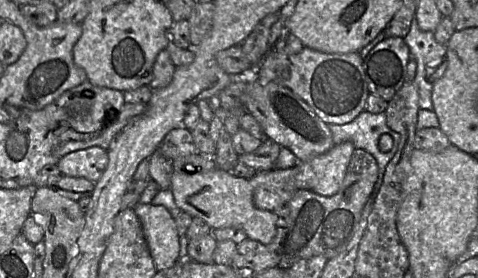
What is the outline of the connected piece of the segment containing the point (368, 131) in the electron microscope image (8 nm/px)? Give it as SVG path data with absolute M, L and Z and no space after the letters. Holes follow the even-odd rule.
M366 109L350 123L328 125L334 144L351 141L355 148L366 150L376 159L378 177L371 194L371 203L374 204L383 182L386 167L398 149L400 134L388 126L385 112L373 114ZM383 134L389 134L393 139L393 146L388 152L381 152L379 149L379 139Z

